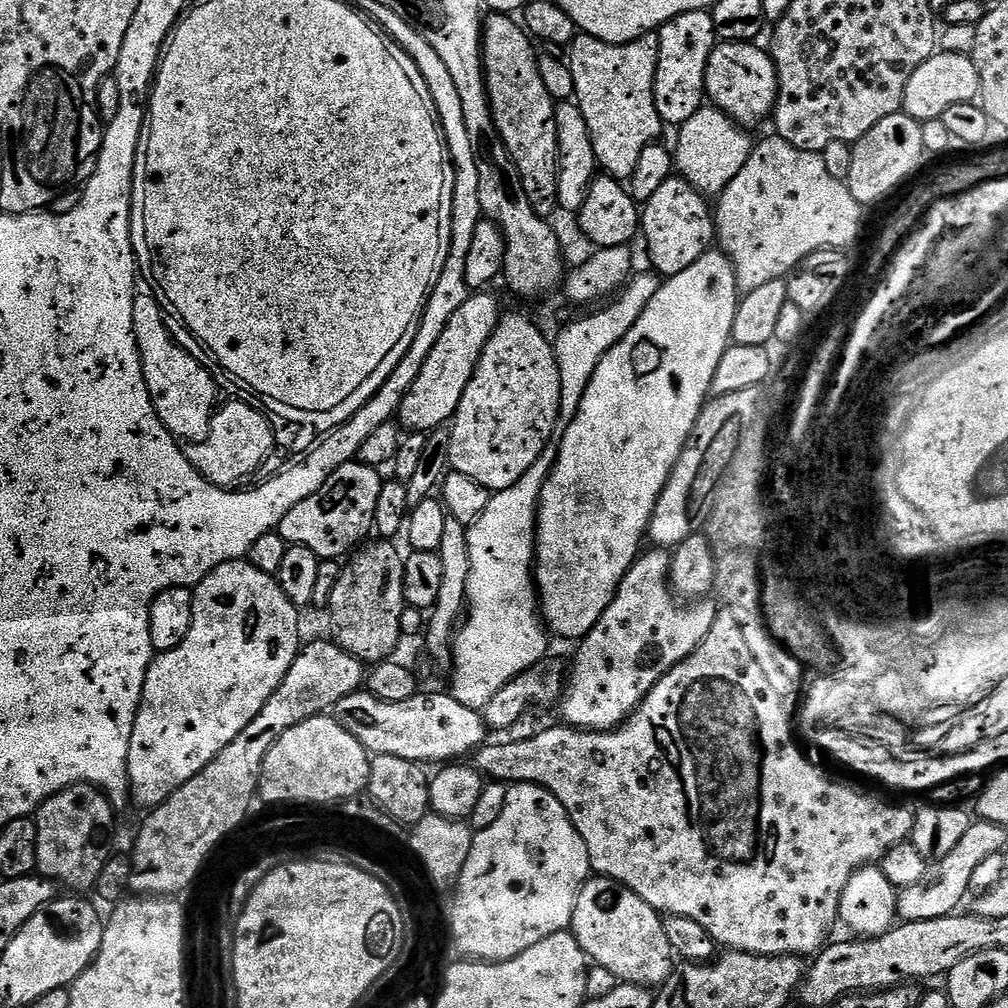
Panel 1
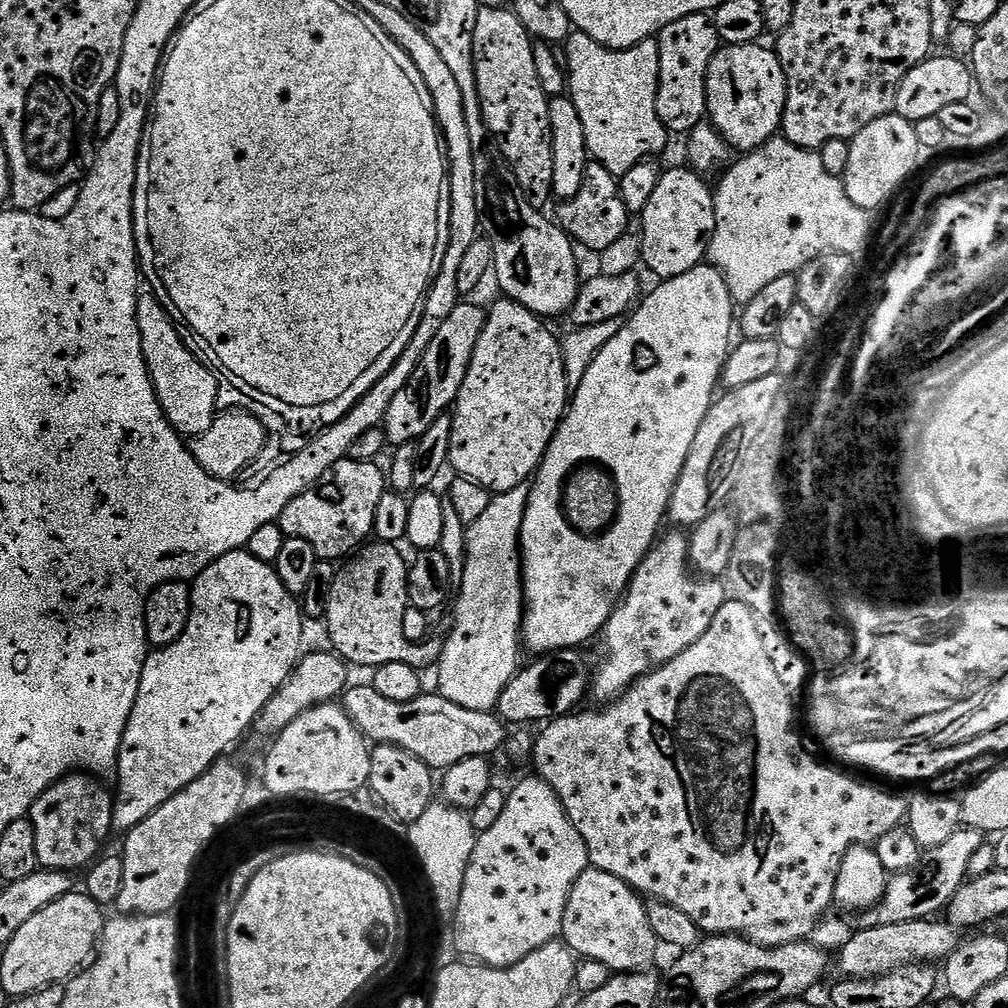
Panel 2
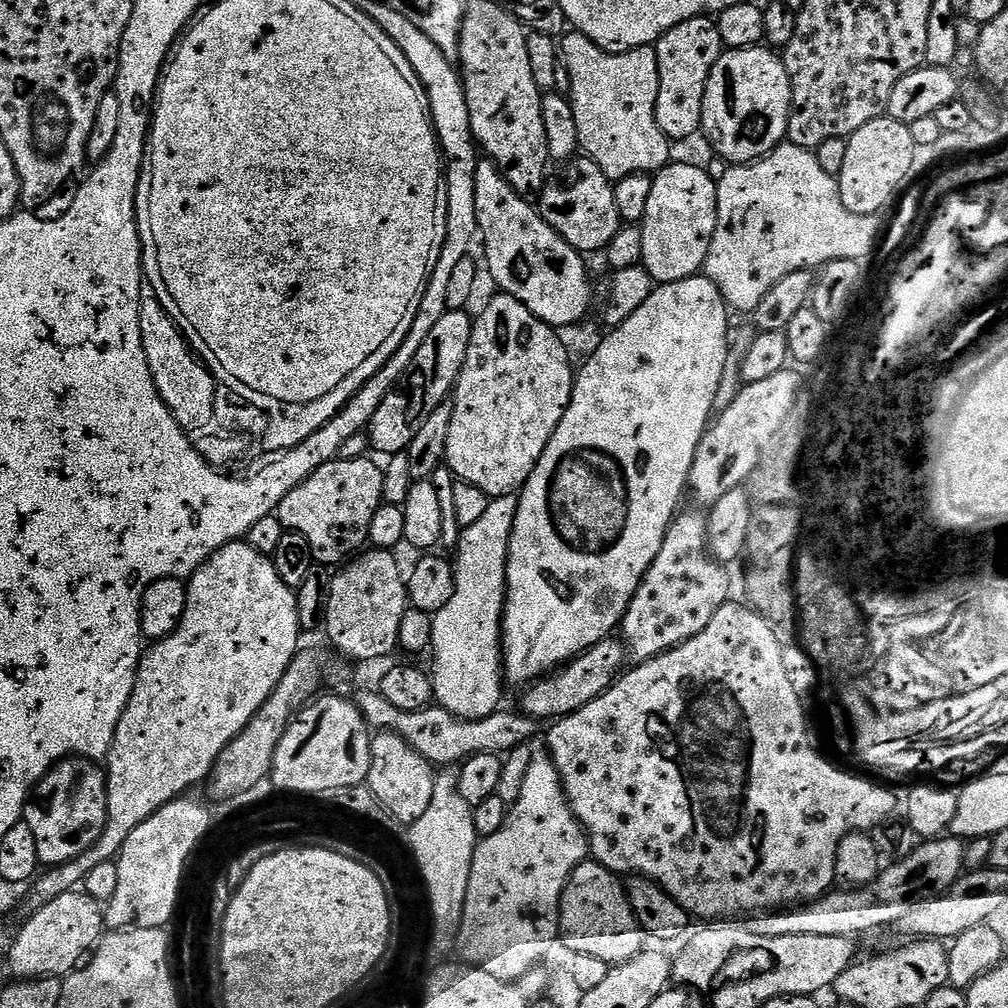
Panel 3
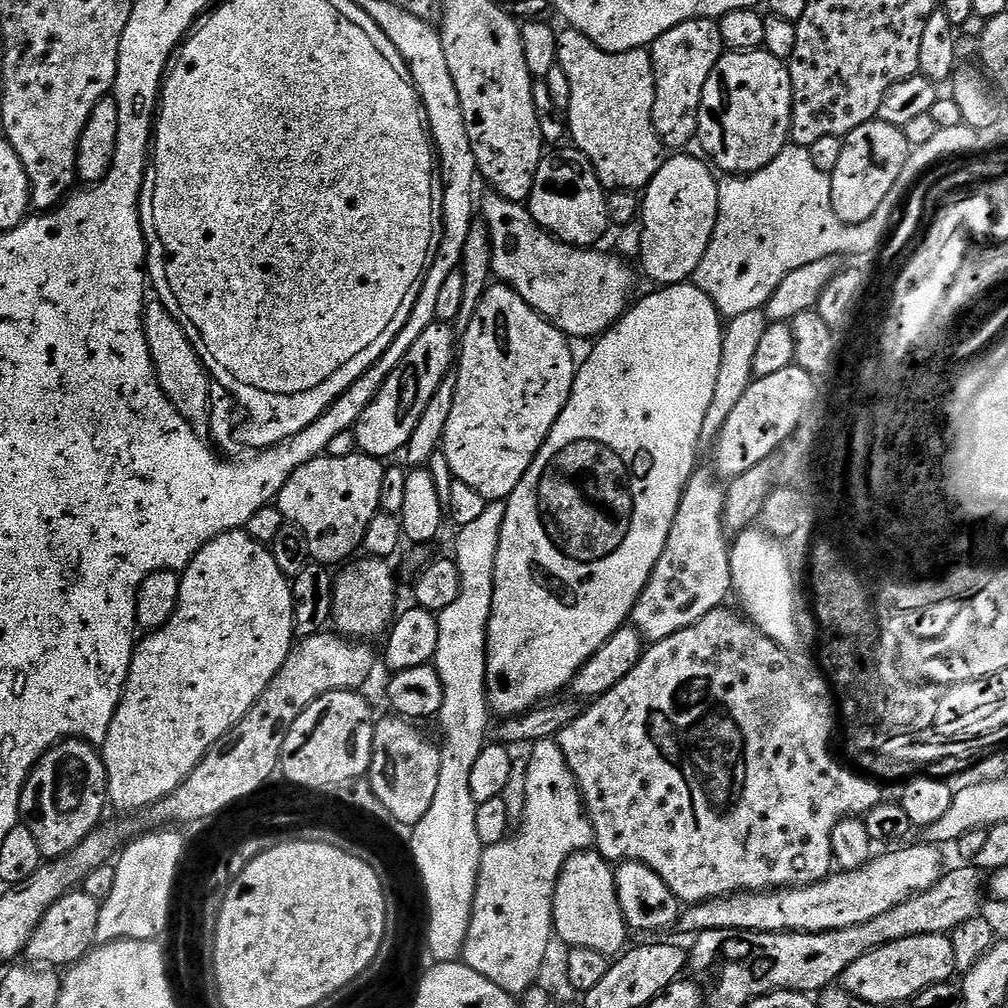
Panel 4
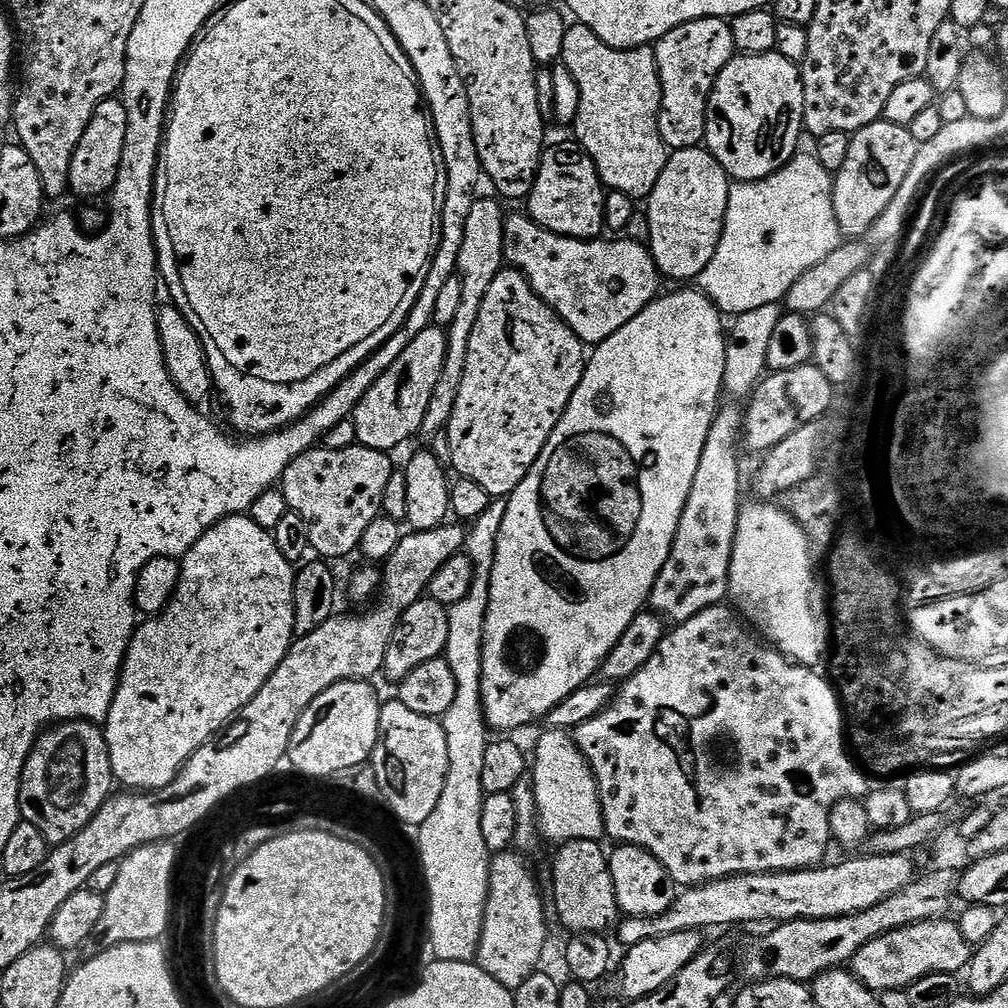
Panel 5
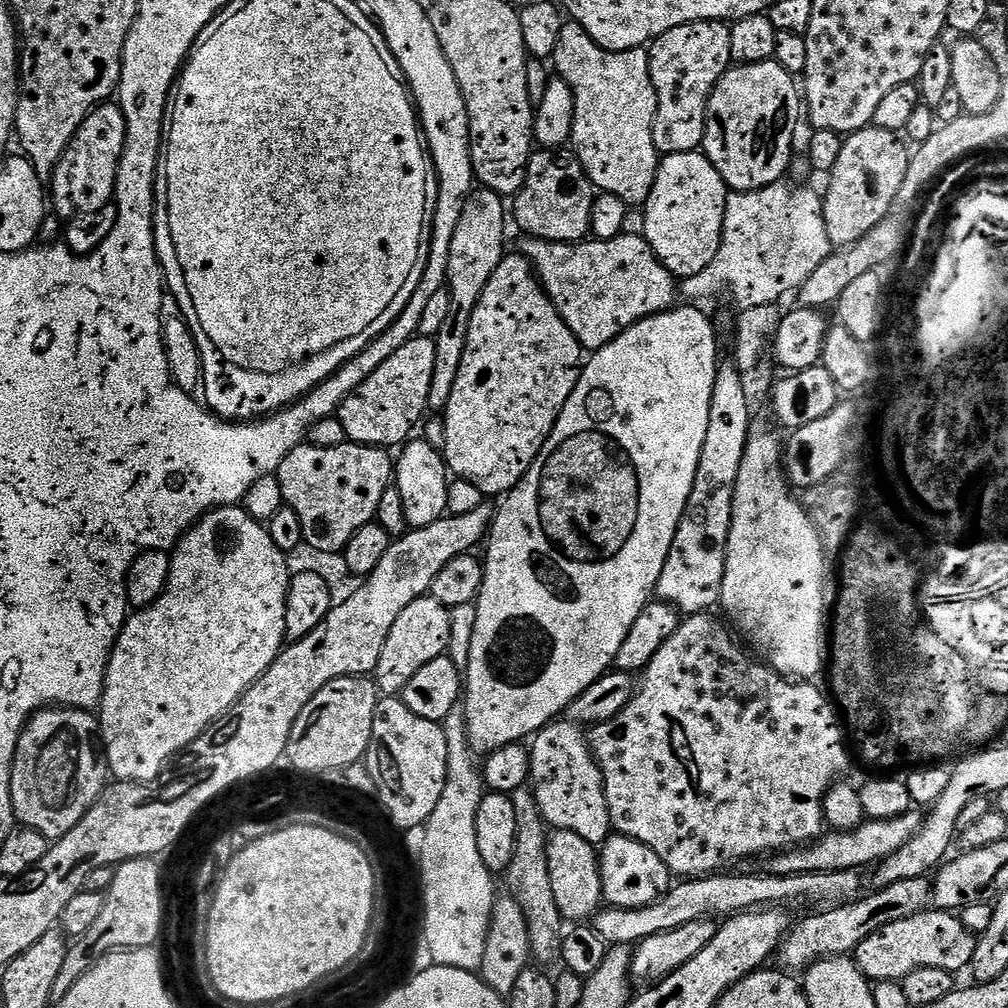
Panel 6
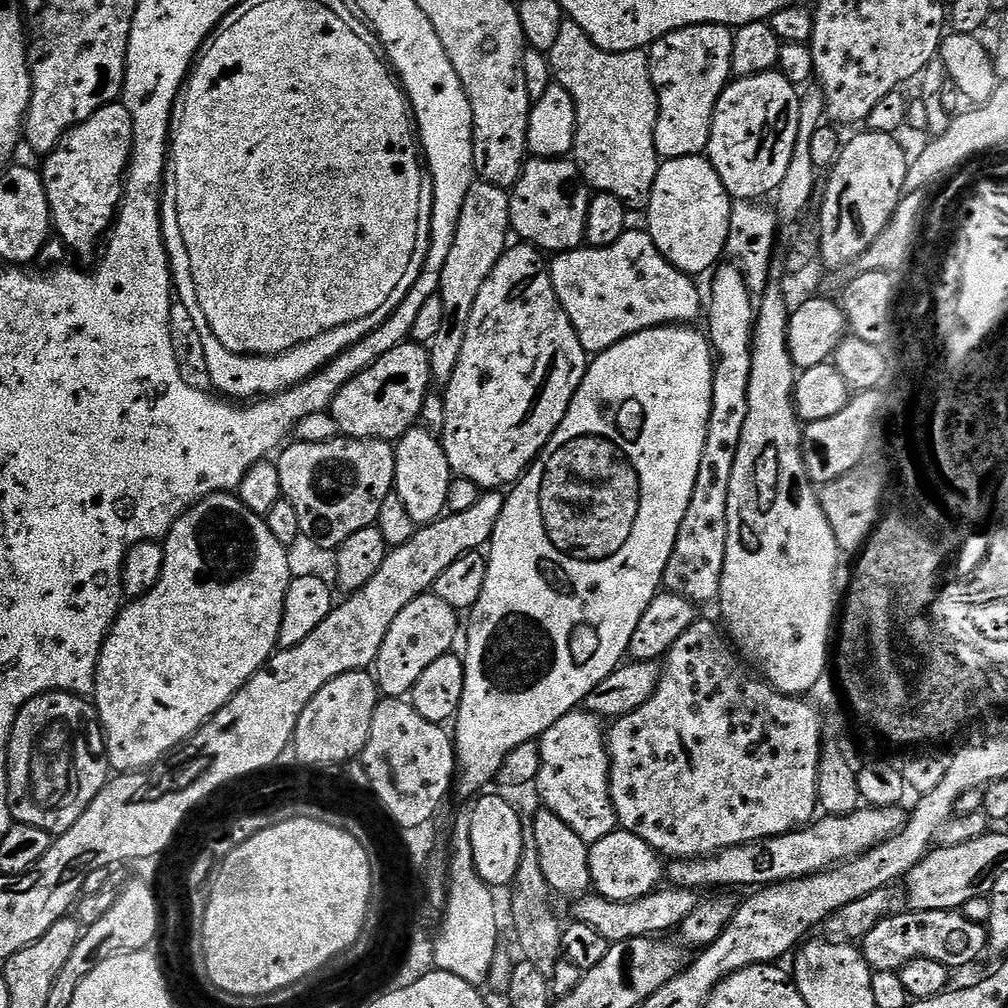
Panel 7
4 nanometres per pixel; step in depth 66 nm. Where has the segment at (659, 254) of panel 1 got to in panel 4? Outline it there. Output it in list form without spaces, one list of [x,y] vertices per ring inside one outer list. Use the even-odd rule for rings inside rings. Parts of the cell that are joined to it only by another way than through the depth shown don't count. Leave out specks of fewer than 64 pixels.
[[[688,154],[669,155],[642,192],[638,219],[644,229],[638,258],[645,274],[656,286],[691,281],[710,246],[718,222],[720,186],[717,173],[699,155],[684,155]]]

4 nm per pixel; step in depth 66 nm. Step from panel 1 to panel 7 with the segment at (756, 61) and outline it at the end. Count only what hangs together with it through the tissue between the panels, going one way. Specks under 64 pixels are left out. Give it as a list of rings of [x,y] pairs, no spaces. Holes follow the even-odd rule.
[[[779,70],[771,72],[760,72],[756,76],[742,76],[733,79],[725,88],[724,93],[718,98],[714,118],[712,119],[712,129],[706,149],[706,158],[714,166],[718,178],[722,178],[722,186],[726,186],[729,196],[736,202],[760,202],[765,198],[771,197],[778,186],[782,186],[782,177],[785,176],[786,170],[790,167],[790,158],[794,158],[794,142],[798,142],[798,106],[800,105],[800,92],[797,85],[792,84]]]

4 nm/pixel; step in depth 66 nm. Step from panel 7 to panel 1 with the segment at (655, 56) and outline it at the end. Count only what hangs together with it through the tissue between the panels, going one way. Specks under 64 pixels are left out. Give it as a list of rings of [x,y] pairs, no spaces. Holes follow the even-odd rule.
[[[711,11],[687,12],[678,14],[678,18],[666,22],[659,28],[658,35],[660,45],[658,70],[654,78],[654,98],[661,121],[665,125],[679,126],[690,122],[690,118],[694,118],[697,110],[705,107],[706,66],[710,62],[710,54],[718,43],[716,27],[712,21]]]

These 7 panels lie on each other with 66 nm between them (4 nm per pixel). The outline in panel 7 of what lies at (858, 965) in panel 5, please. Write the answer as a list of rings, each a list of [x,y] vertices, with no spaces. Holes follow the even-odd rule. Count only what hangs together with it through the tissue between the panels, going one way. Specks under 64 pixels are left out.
[[[905,910],[897,912],[895,916],[885,916],[884,919],[878,921],[862,938],[864,961],[868,963],[869,968],[877,972],[899,972],[900,967],[913,960],[915,956],[930,958],[934,962],[942,962],[949,967],[955,968],[955,966],[974,963],[980,955],[985,955],[987,947],[987,927],[978,922],[972,922],[960,910],[951,912],[939,912],[938,910],[914,912]]]

